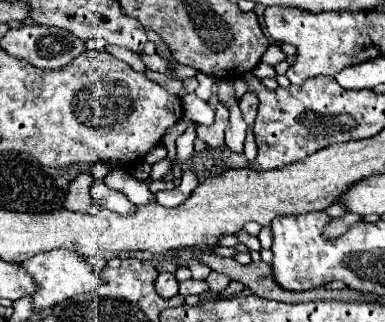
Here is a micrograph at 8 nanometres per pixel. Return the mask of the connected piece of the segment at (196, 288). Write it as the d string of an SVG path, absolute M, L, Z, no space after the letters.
M186 280L186 282L180 282L180 294L182 296L190 296L190 294L202 294L206 292L208 286L206 282L198 282L198 280Z

